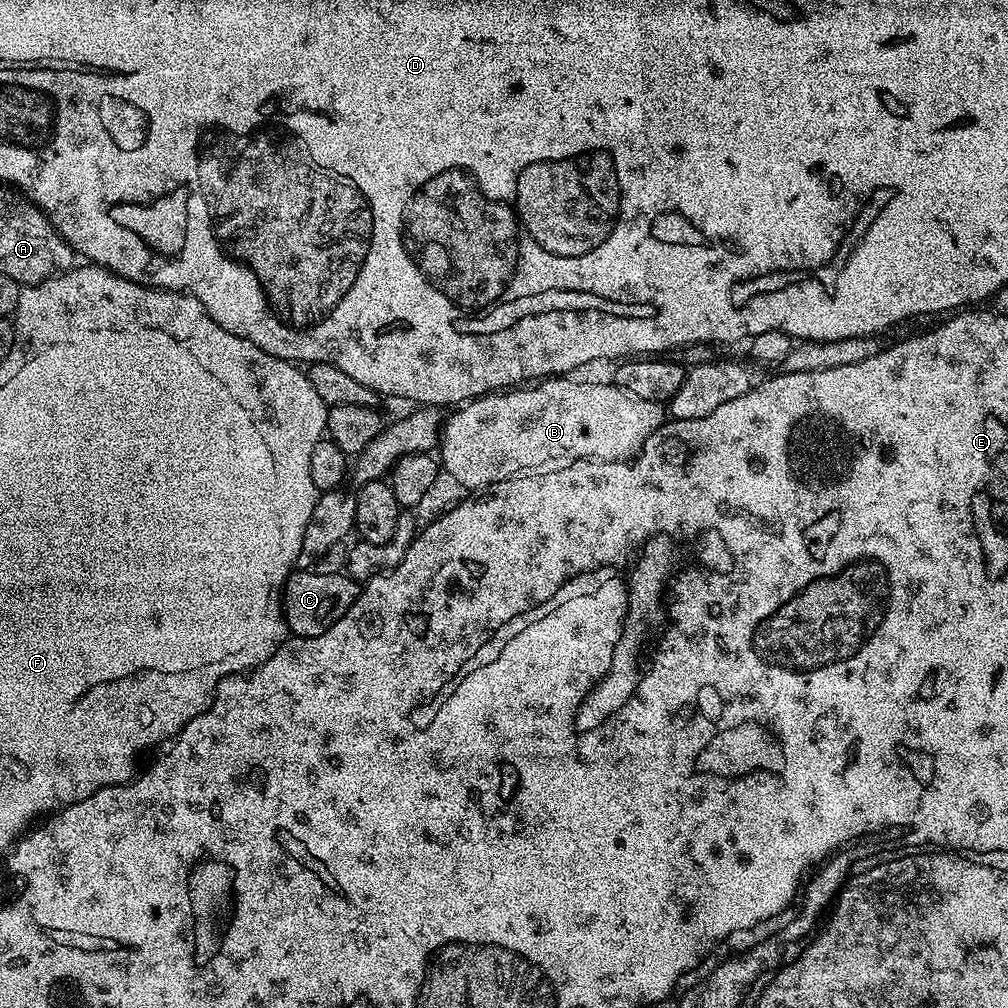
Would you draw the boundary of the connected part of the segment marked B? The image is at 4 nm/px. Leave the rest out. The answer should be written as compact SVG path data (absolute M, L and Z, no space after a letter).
M545 378L531 386L517 386L499 394L477 396L455 409L452 417L445 419L440 433L438 460L445 473L449 472L468 490L483 490L512 476L523 476L547 469L557 462L581 460L623 460L635 457L644 443L665 423L666 408L661 401L638 398L619 388L615 382L608 384L583 384L576 378Z

